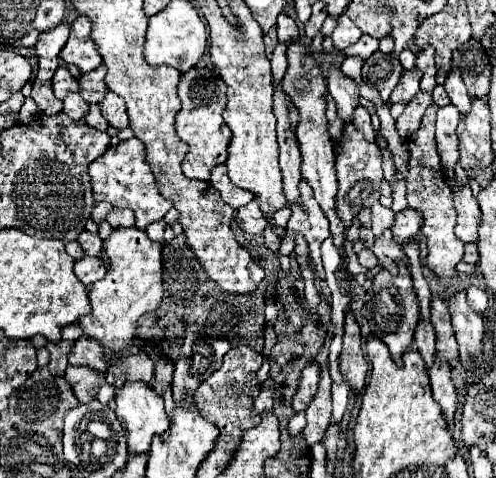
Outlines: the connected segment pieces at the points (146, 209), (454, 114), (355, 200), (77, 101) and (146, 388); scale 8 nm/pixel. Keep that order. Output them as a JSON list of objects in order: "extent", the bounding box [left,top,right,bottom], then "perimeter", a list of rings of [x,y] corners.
[{"extent":[90,137,172,229],"perimeter":[[[136,137],[120,141],[112,145],[102,157],[98,157],[90,167],[90,181],[92,181],[92,195],[94,201],[108,201],[116,209],[132,209],[136,215],[136,227],[146,229],[154,221],[162,221],[166,211],[172,207],[172,201],[164,199],[154,183],[154,175],[144,161],[144,145]]]},{"extent":[436,105,460,173],"perimeter":[[[446,105],[438,109],[436,145],[438,145],[438,155],[442,159],[442,167],[446,173],[454,173],[454,167],[458,163],[458,135],[456,135],[458,121],[460,121],[460,113],[454,105]]]},{"extent":[336,123,384,227],"perimeter":[[[350,123],[342,131],[342,149],[336,153],[336,173],[338,173],[338,197],[336,197],[336,211],[346,227],[350,227],[352,217],[364,209],[372,207],[376,201],[380,201],[380,183],[384,179],[382,175],[382,153],[376,143],[368,143],[364,135]]]},{"extent":[62,93,88,121],"perimeter":[[[68,93],[62,103],[64,103],[64,113],[66,113],[72,121],[82,119],[84,113],[88,111],[88,103],[82,99],[80,93]]]},{"extent":[114,381,170,453],"perimeter":[[[126,381],[124,387],[116,389],[114,401],[116,401],[116,417],[120,419],[120,423],[126,429],[130,451],[148,453],[150,441],[152,441],[154,435],[168,437],[170,421],[168,421],[168,415],[164,411],[164,401],[148,383],[144,383],[144,381]]]}]

